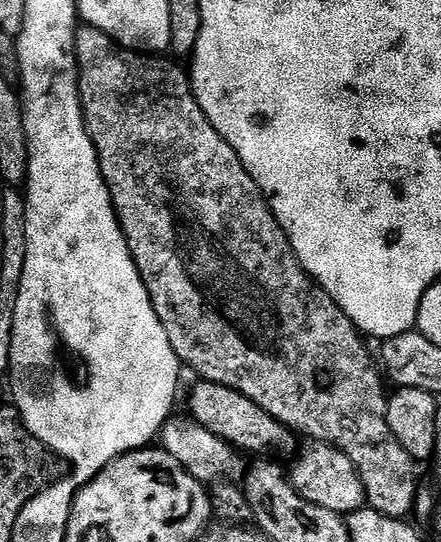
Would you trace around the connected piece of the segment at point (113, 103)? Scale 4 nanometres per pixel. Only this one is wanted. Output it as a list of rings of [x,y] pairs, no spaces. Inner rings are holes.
[[[89,26],[79,27],[76,38],[74,39],[74,57],[78,60],[78,93],[82,99],[82,116],[86,119],[86,133],[92,138],[92,142],[96,146],[96,154],[100,162],[100,170],[106,179],[106,185],[110,191],[110,197],[114,203],[114,213],[118,216],[118,224],[122,228],[122,233],[126,236],[126,241],[130,247],[132,258],[136,262],[136,266],[142,275],[144,286],[150,295],[152,306],[156,310],[156,314],[160,318],[160,322],[164,326],[164,330],[168,334],[168,342],[172,342],[172,350],[177,354],[179,361],[183,365],[186,364],[195,372],[195,377],[207,380],[208,382],[216,382],[220,386],[228,386],[232,390],[236,390],[240,394],[244,394],[244,398],[250,398],[256,406],[260,406],[260,410],[264,410],[268,414],[272,414],[272,418],[276,418],[281,424],[293,430],[295,433],[310,436],[311,441],[329,444],[331,448],[338,449],[351,460],[355,468],[358,469],[358,477],[362,480],[362,484],[366,487],[366,504],[384,516],[393,516],[395,518],[409,517],[409,512],[412,513],[416,508],[416,501],[419,499],[418,493],[418,472],[416,469],[416,461],[410,457],[408,450],[404,450],[404,446],[400,446],[400,442],[396,442],[396,434],[392,434],[392,430],[388,430],[388,418],[386,417],[386,401],[388,399],[387,389],[382,389],[383,377],[380,375],[379,365],[370,357],[368,349],[362,345],[364,341],[363,333],[358,331],[358,327],[348,318],[348,314],[344,314],[344,310],[340,310],[340,306],[336,306],[336,302],[323,290],[318,284],[315,284],[310,279],[310,275],[302,268],[302,264],[296,258],[296,254],[292,250],[292,246],[288,242],[288,238],[284,234],[284,230],[280,226],[280,222],[274,217],[274,211],[270,209],[270,204],[266,200],[266,195],[256,186],[256,182],[252,178],[252,174],[248,174],[248,170],[240,162],[240,158],[236,154],[236,150],[232,150],[232,146],[228,146],[228,142],[224,142],[224,138],[216,130],[216,126],[212,126],[212,122],[208,122],[208,118],[204,114],[204,110],[200,110],[200,106],[196,102],[194,93],[190,90],[190,77],[185,71],[182,72],[174,64],[169,64],[166,58],[159,58],[154,54],[143,54],[141,52],[131,52],[129,48],[123,48],[122,45],[116,43],[108,34],[104,34],[100,30]]]

